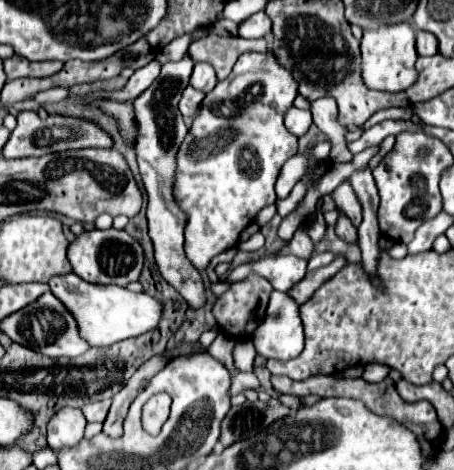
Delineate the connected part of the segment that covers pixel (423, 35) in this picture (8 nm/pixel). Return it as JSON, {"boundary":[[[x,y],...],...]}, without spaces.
{"boundary":[[[417,32],[417,52],[419,56],[435,56],[437,54],[435,36],[427,32]]]}

